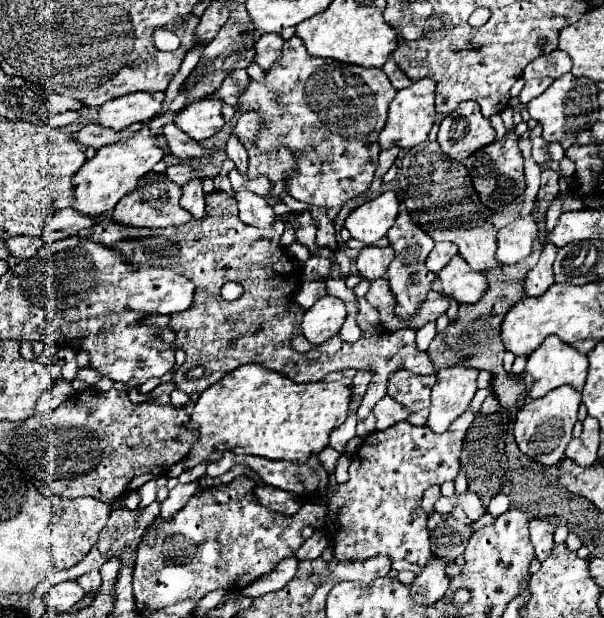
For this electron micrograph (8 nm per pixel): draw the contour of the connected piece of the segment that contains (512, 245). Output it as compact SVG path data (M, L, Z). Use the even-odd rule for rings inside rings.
M531 215L517 217L513 223L505 225L497 233L497 261L505 265L519 263L533 251L533 241L537 239L537 225Z

